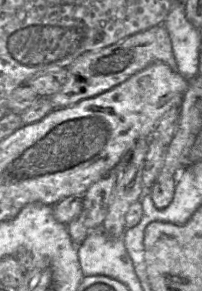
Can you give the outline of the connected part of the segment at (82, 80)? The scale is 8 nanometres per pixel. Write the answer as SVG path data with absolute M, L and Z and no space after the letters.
M164 23L135 33L126 33L109 45L80 55L67 67L68 75L64 86L49 98L54 109L73 106L84 99L97 96L113 88L130 75L157 61L177 69L171 40Z

